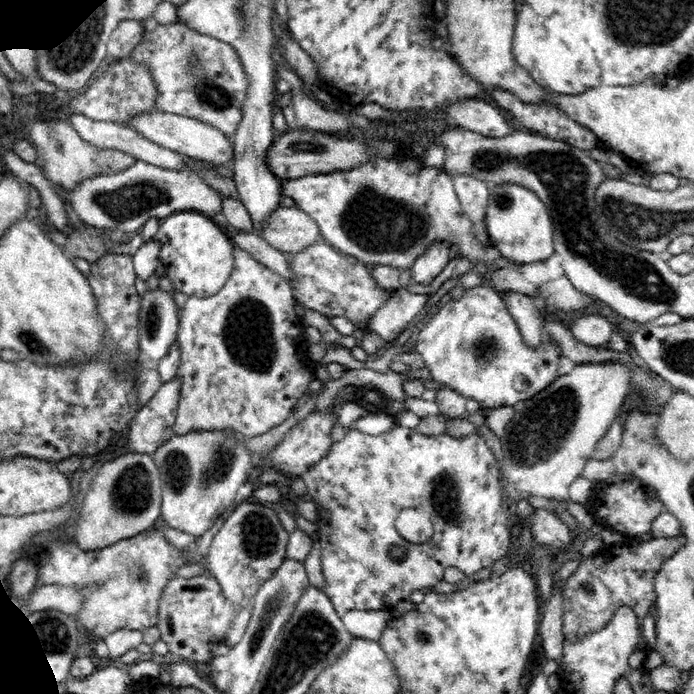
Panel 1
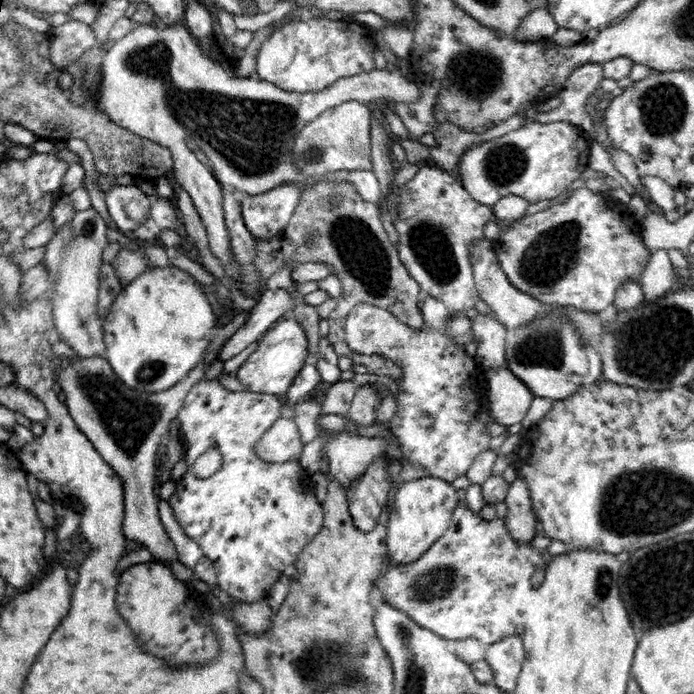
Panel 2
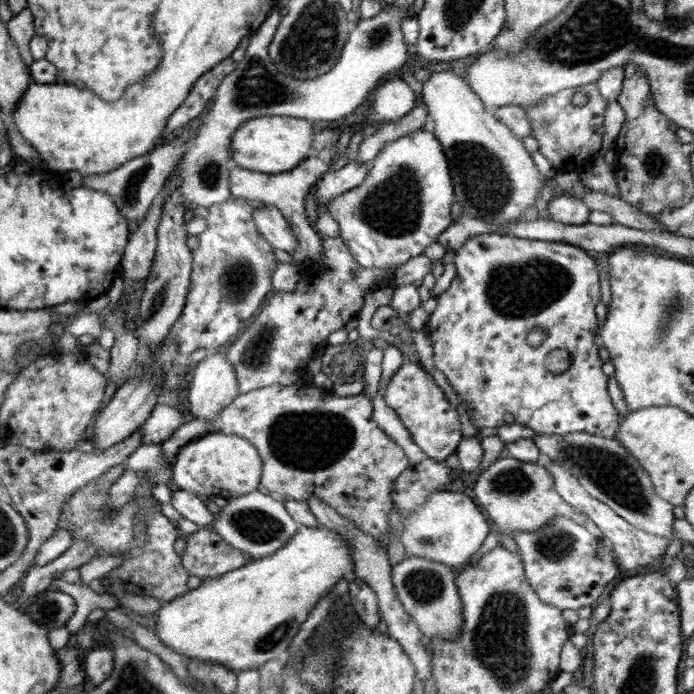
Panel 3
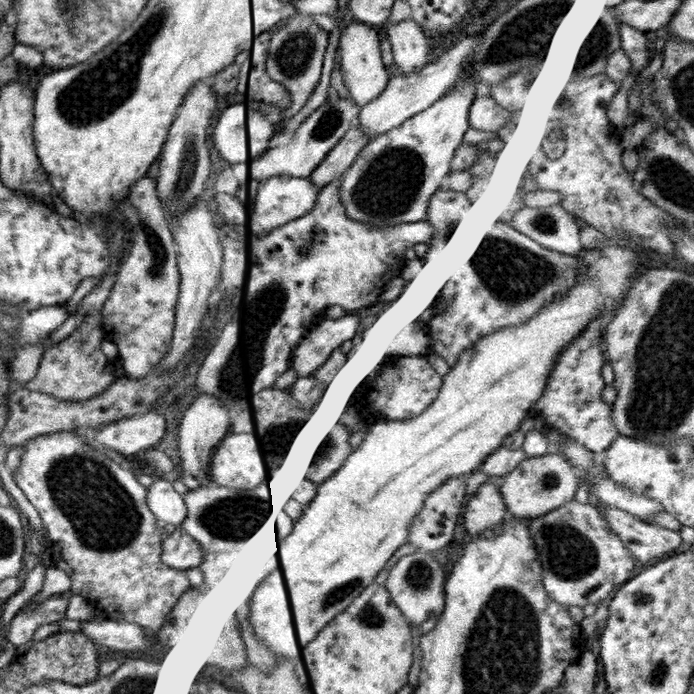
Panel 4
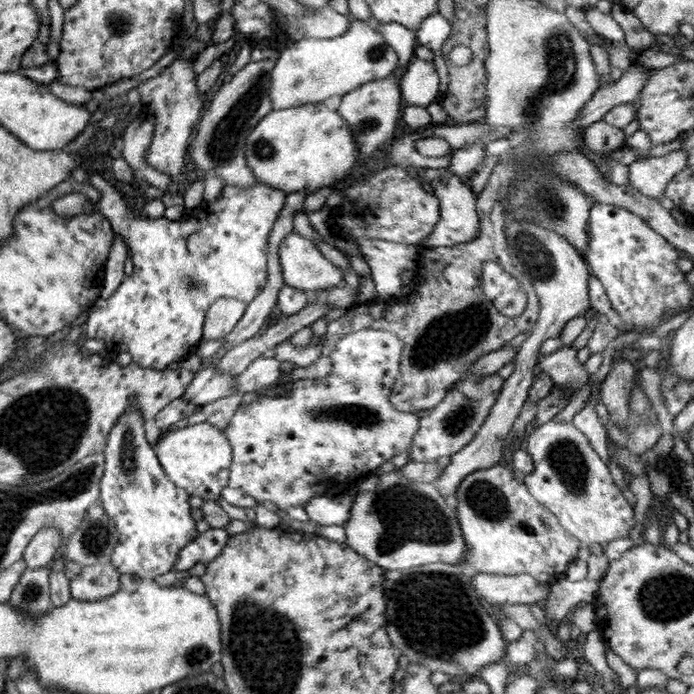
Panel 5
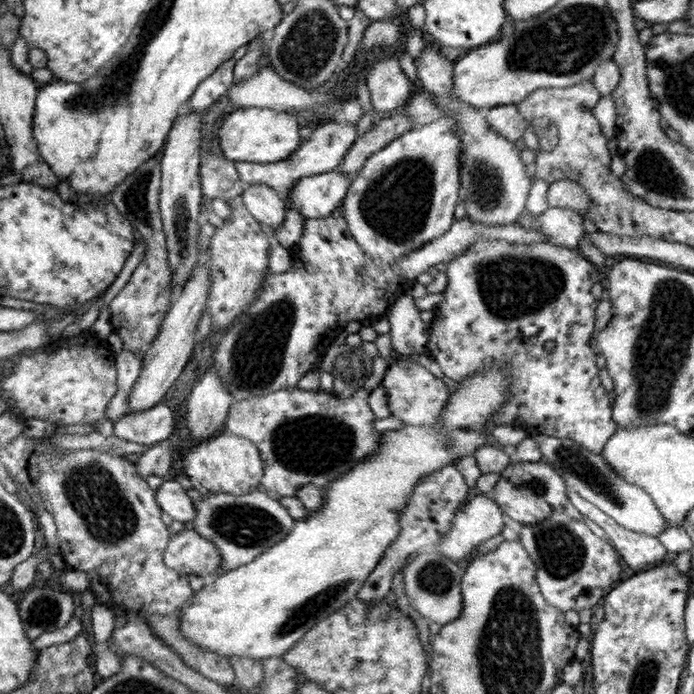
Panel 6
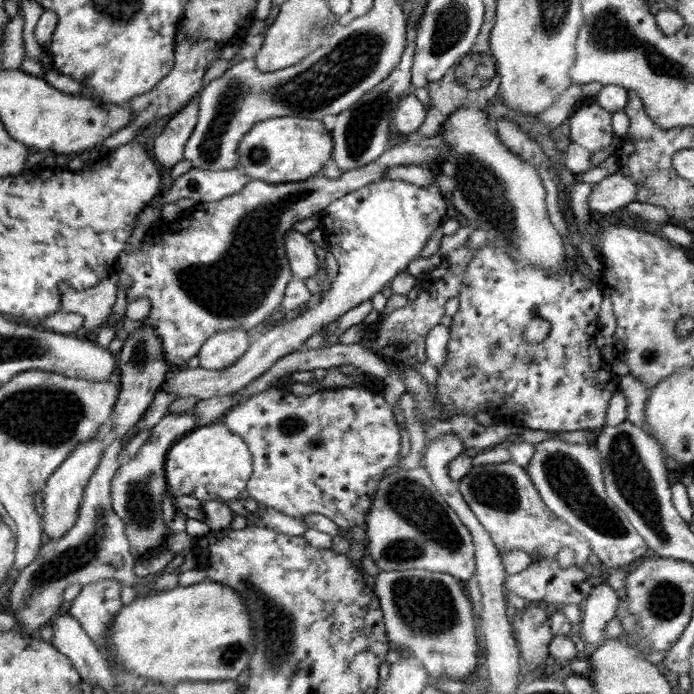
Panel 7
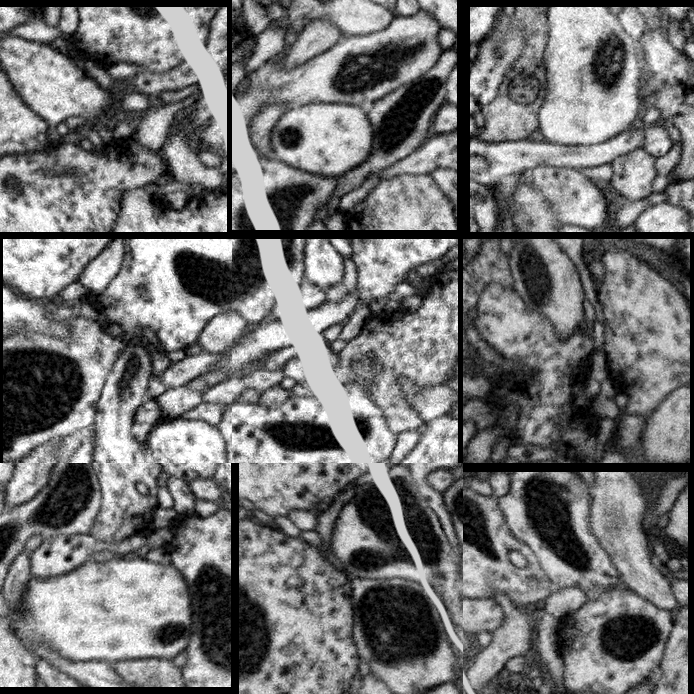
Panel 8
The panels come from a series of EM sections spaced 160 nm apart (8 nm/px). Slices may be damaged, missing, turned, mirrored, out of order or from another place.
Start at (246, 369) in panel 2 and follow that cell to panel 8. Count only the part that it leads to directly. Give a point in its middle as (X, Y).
(324, 266)

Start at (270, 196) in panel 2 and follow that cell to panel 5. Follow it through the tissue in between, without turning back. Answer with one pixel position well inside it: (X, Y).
(459, 222)

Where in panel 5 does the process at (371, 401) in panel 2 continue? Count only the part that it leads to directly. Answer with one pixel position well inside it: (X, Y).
(261, 374)

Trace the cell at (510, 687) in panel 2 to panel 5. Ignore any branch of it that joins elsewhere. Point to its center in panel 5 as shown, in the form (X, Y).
(102, 581)

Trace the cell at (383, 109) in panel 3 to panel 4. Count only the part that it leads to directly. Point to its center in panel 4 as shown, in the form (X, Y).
(366, 76)

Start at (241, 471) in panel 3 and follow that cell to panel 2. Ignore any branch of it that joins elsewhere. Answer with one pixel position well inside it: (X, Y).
(421, 511)

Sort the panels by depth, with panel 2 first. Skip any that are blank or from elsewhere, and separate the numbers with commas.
2, 5, 8, 7, 1, 3, 6, 4

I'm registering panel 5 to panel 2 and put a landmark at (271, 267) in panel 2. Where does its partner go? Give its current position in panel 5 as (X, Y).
(413, 237)

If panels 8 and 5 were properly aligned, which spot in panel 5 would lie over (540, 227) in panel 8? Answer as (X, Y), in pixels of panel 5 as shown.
(514, 200)

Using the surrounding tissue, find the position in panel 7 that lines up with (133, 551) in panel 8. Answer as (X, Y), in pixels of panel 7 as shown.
(170, 577)

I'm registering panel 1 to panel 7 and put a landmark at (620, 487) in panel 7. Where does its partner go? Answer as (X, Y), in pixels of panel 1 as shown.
(292, 649)

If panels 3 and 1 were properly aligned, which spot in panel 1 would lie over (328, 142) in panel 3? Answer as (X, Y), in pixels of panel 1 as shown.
(538, 270)

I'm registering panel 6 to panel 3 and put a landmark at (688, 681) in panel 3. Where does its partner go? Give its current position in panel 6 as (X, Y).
(683, 688)

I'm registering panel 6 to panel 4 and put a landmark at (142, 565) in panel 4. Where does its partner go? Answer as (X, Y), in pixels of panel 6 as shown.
(146, 569)

